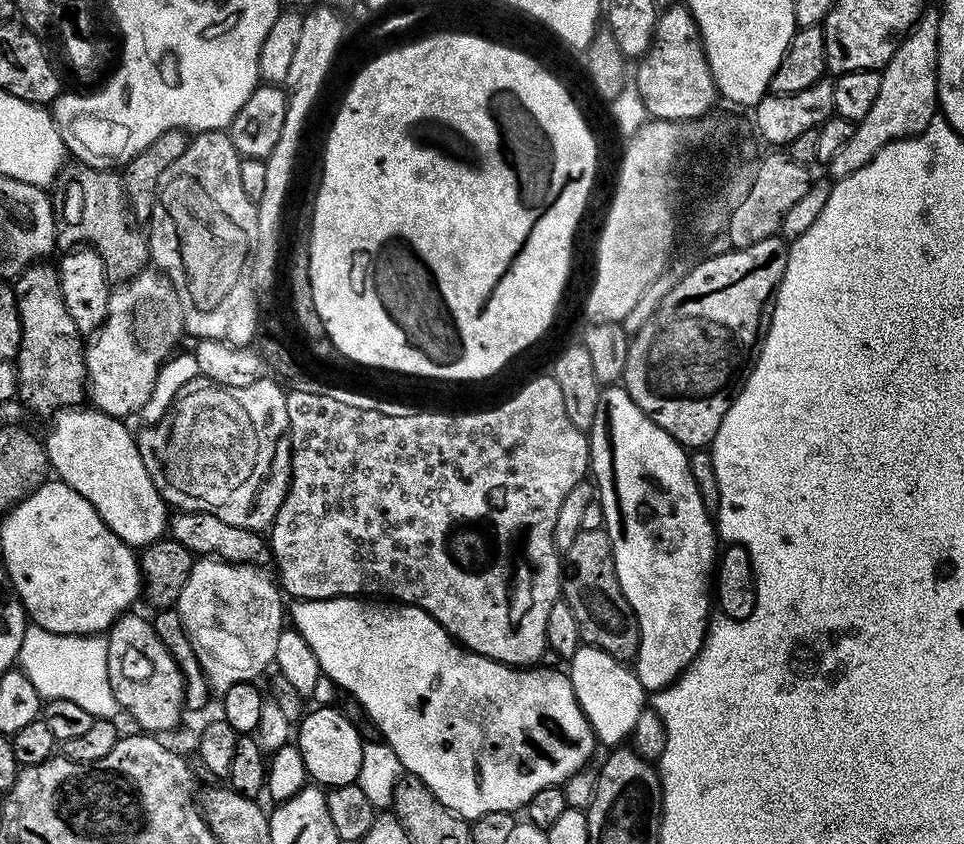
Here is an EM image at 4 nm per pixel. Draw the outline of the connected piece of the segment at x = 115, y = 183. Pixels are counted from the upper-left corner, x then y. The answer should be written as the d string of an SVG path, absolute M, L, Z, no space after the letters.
M79 162L65 163L54 181L50 195L52 208L56 212L56 242L61 249L68 250L73 246L93 248L102 258L104 269L108 271L109 277L116 282L131 280L149 263L148 241L145 233L135 228L137 225L130 215L128 199L124 196L123 179L115 171L106 168L91 168Z

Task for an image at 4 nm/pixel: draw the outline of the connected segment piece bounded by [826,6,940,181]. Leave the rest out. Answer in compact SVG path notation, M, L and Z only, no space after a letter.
M932 6L925 7L916 25L900 41L898 50L892 55L888 65L880 72L882 86L878 89L878 98L874 102L874 107L866 114L866 118L858 121L854 134L850 134L850 142L846 142L846 146L842 146L842 150L838 150L838 154L834 154L834 158L827 161L826 168L829 172L827 175L833 181L845 180L850 174L862 170L862 166L866 166L866 162L870 162L874 158L874 154L878 154L878 150L882 150L895 140L905 140L908 136L917 136L922 130L930 127L933 120L937 119L938 82L936 81L936 71L938 70L939 29L940 12L937 9L932 9Z

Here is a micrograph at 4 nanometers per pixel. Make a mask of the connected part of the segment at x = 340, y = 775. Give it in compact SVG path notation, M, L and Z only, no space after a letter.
M316 706L313 709L313 712L312 709L305 711L294 736L302 754L302 762L306 762L309 777L317 785L328 790L357 783L365 737L360 737L359 730L336 709L336 706Z

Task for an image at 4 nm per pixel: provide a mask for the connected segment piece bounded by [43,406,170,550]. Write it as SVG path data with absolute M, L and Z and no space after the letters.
M77 406L63 409L51 417L52 429L43 437L44 448L48 452L48 463L51 471L59 479L78 490L94 510L134 550L139 550L161 539L170 528L170 508L164 503L154 482L146 474L146 466L142 462L142 454L136 445L136 436L127 428L125 421L118 416L108 416L98 412L91 406Z

